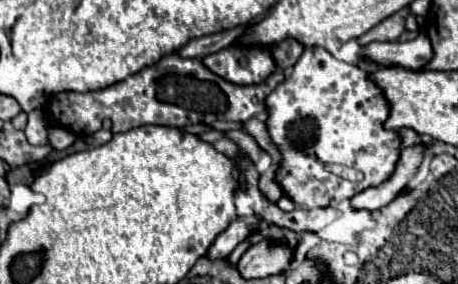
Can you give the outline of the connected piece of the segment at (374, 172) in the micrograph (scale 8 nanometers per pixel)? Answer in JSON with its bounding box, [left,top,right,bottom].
[267,47,401,209]

